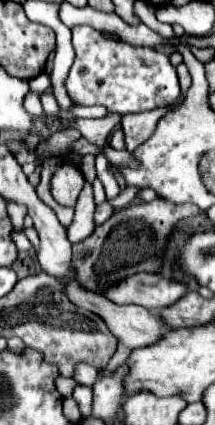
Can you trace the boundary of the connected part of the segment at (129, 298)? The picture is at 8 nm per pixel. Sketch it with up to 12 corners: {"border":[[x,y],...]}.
{"border":[[140,273],[104,295],[118,305],[158,311],[188,287],[162,275]]}

